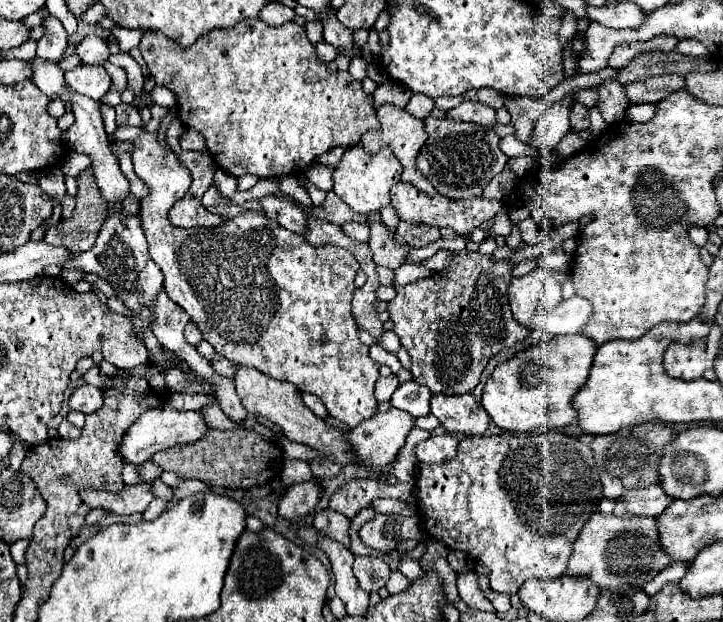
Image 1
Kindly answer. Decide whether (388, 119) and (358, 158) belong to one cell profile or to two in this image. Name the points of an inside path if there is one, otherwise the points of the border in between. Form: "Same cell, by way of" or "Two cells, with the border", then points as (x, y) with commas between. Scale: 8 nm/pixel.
Two cells, with the border (360, 145), (368, 153), (377, 153), (383, 146), (390, 146), (395, 158), (401, 163), (402, 181)

